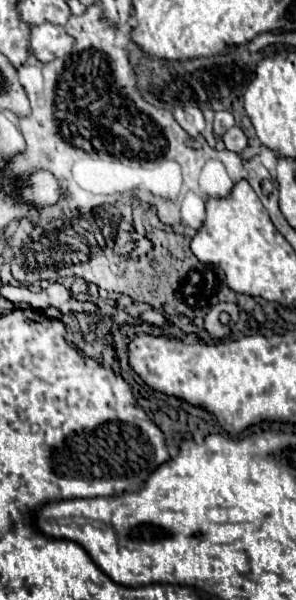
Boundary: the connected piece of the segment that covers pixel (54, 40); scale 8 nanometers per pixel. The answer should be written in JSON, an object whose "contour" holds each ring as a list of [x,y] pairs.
{"contour":[[[43,23],[31,29],[31,51],[41,63],[65,57],[71,51],[71,47],[73,37],[69,37],[61,25]]]}

